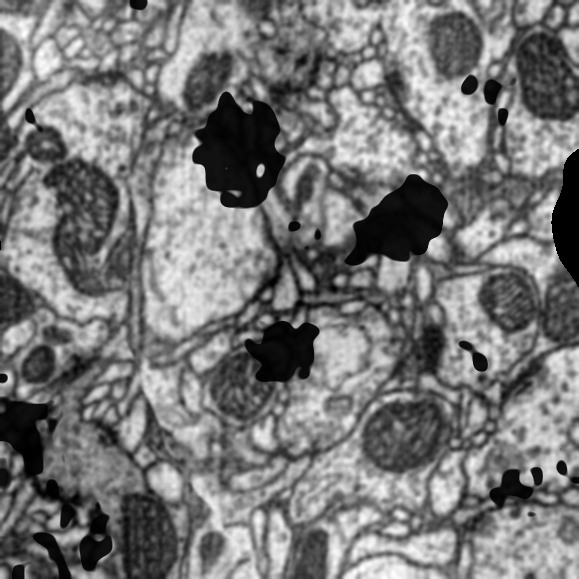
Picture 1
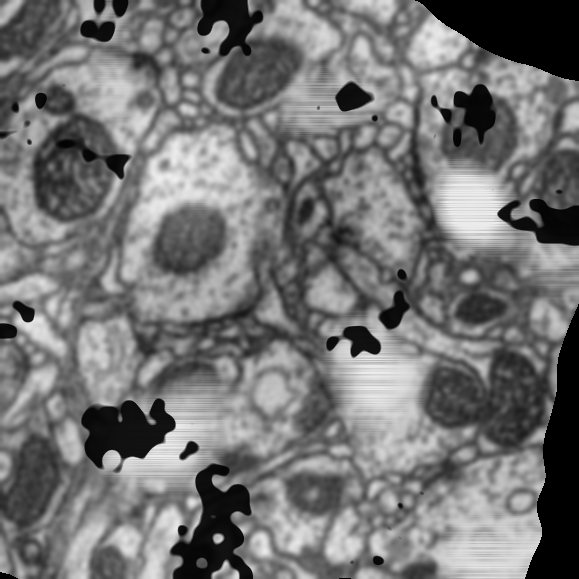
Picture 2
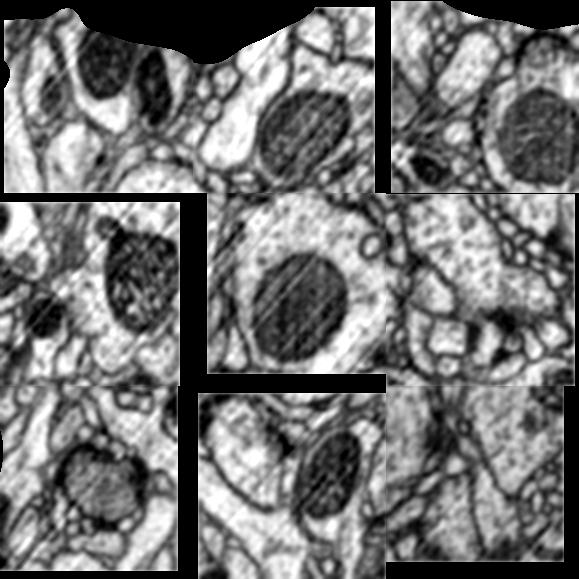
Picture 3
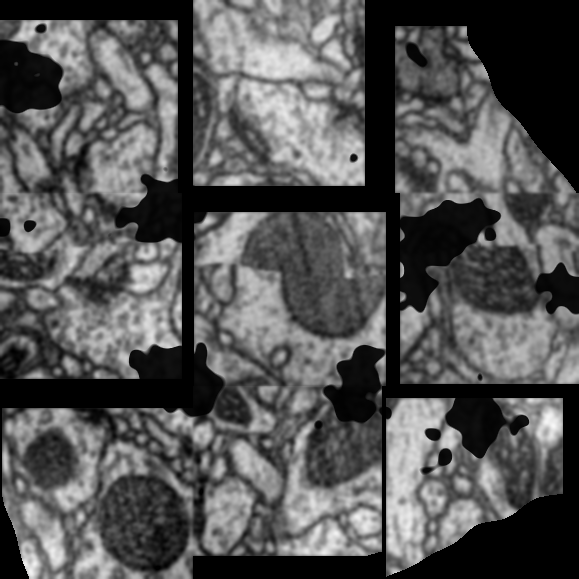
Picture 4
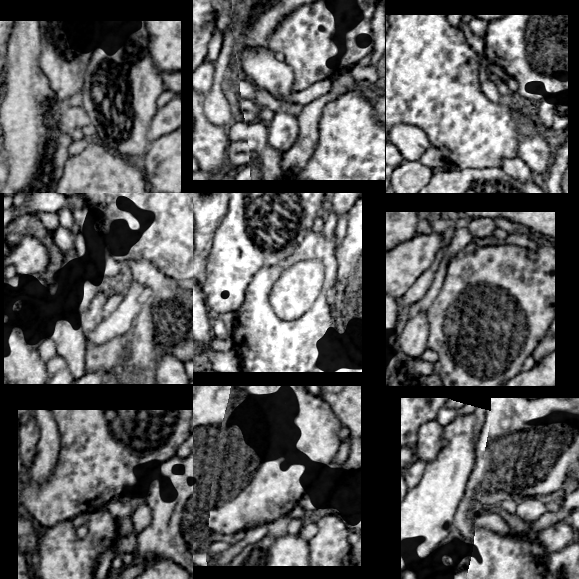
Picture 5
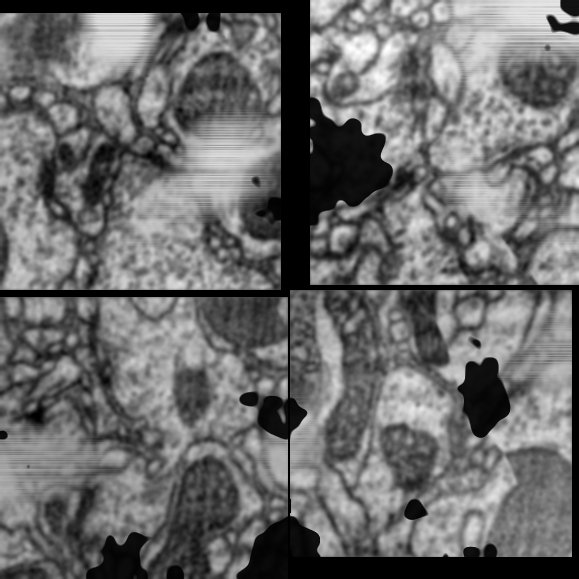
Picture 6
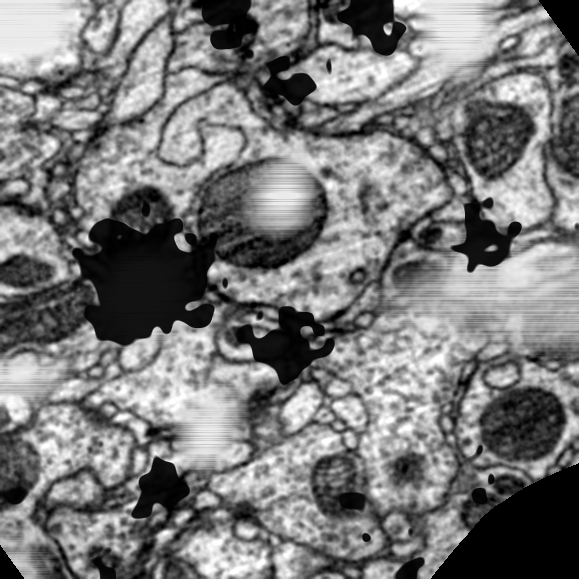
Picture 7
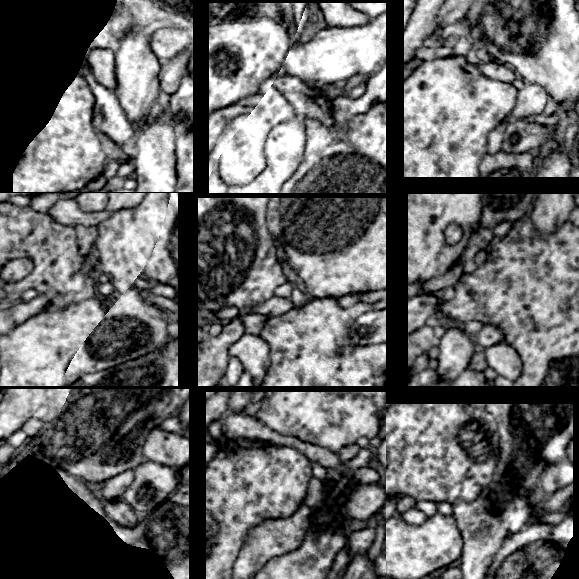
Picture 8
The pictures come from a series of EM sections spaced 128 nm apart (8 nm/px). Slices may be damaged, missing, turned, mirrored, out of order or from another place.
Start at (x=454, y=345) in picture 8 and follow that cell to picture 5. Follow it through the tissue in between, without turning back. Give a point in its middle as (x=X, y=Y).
(x=48, y=454)

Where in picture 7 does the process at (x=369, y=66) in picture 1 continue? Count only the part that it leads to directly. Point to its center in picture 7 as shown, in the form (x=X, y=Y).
(x=548, y=259)

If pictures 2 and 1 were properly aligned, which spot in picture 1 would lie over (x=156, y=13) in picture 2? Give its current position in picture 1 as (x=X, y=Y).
(x=107, y=28)

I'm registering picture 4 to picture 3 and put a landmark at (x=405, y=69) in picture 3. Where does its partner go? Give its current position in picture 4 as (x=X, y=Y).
(x=288, y=503)

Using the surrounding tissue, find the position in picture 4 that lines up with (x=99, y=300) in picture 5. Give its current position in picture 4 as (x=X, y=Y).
(x=316, y=20)

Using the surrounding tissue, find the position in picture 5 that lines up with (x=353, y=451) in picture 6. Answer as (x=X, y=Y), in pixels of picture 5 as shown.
(x=214, y=197)

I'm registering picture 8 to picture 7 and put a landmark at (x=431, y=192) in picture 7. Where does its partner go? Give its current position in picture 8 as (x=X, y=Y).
(x=489, y=101)

